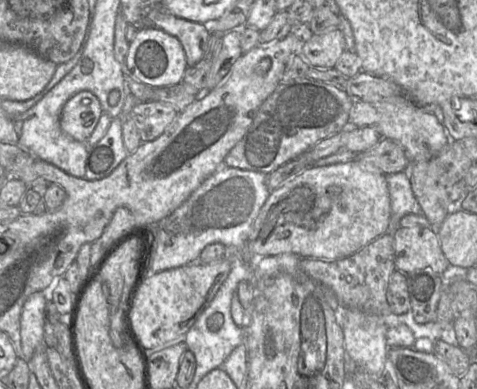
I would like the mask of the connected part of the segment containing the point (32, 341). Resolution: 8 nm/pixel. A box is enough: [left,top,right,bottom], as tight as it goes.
[20,293,47,363]

